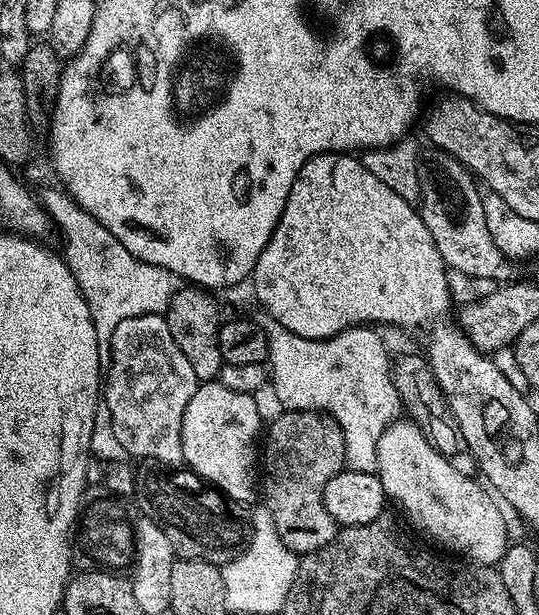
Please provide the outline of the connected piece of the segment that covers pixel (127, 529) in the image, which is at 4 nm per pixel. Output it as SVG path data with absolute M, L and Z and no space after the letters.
M103 495L85 500L74 530L74 561L84 571L124 571L133 564L136 556L136 531L133 518L128 518L128 509L123 500L115 495Z

